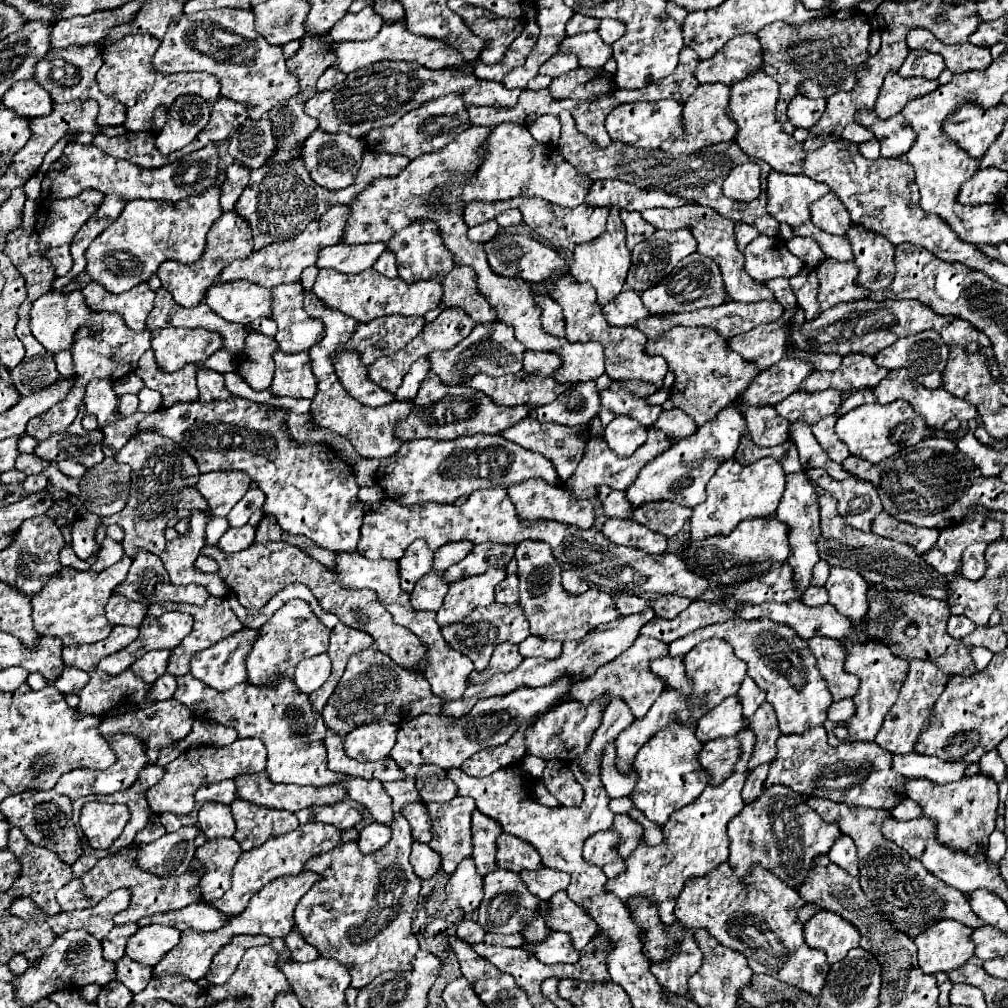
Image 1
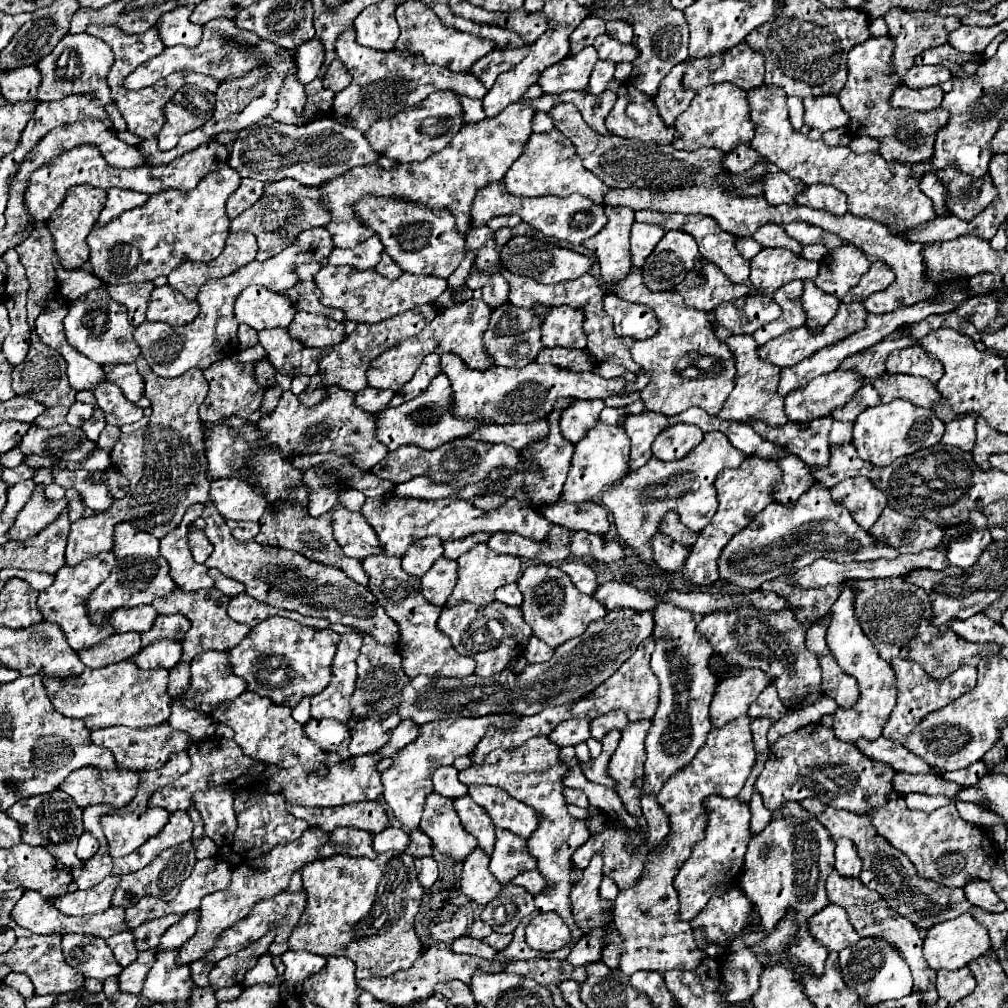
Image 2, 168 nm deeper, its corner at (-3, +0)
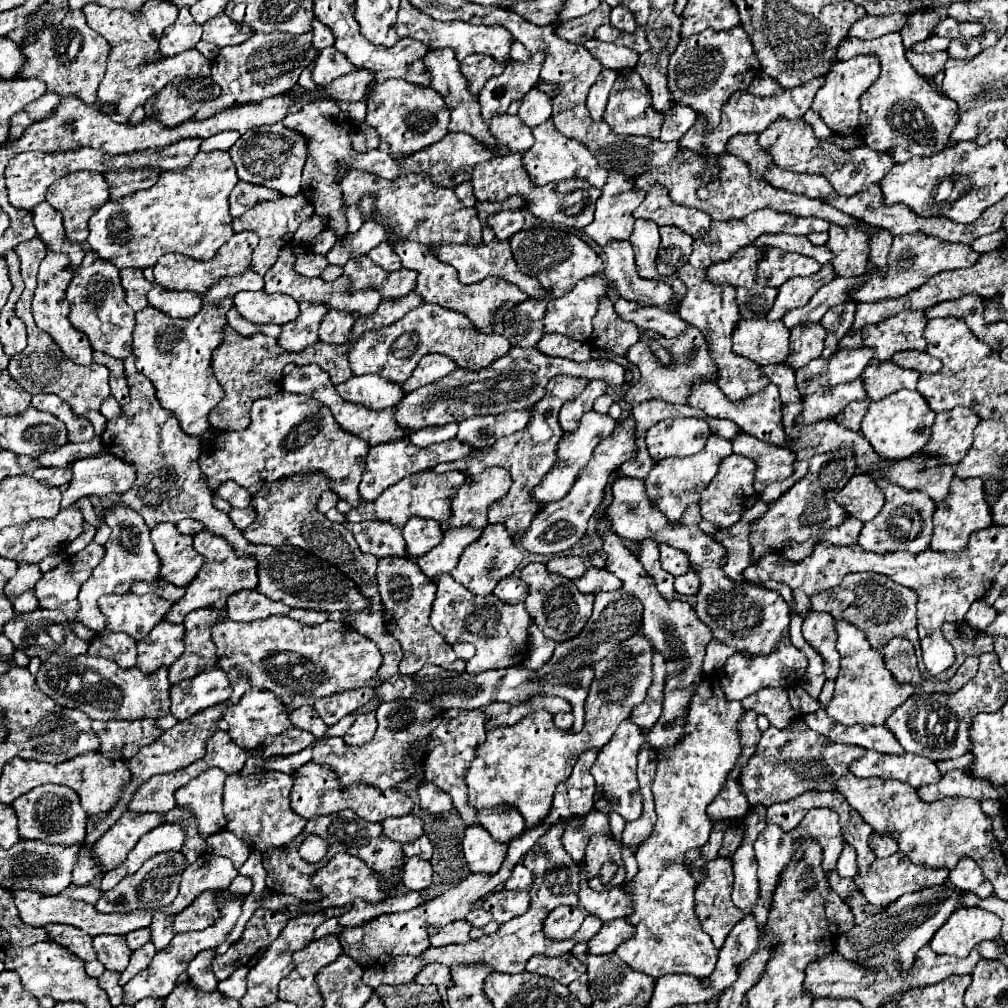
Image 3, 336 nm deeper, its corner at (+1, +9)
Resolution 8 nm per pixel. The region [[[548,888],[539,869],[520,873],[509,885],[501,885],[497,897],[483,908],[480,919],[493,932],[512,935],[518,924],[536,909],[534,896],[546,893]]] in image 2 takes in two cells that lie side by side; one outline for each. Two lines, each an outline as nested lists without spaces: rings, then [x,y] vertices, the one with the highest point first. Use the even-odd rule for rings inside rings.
[[[539,869],[520,873],[516,878],[513,878],[512,884],[523,886],[533,896],[546,893],[549,888],[545,877],[540,874]]]
[[[509,882],[509,885],[501,885],[497,897],[485,905],[480,919],[493,932],[512,935],[518,924],[535,909],[534,896],[523,886]]]

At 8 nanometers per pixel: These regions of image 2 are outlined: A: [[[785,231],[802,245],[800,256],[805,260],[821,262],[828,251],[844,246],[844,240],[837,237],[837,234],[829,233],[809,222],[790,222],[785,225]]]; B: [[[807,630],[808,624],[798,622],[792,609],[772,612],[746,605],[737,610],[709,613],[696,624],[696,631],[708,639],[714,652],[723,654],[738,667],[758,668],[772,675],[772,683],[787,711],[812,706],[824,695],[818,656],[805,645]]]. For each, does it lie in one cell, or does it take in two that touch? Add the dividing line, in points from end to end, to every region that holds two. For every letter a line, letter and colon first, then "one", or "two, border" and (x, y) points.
A: two, border (802, 245), (821, 243), (828, 250)
B: one

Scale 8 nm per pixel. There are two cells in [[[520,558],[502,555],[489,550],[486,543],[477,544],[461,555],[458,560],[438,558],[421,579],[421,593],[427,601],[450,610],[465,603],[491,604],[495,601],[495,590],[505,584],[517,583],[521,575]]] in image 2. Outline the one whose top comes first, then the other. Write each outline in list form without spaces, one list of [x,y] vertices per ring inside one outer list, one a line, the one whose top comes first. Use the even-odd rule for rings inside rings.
[[[486,543],[477,544],[469,552],[461,555],[456,562],[458,564],[458,580],[455,583],[453,593],[449,595],[449,599],[447,599],[442,609],[450,610],[465,603],[491,604],[495,601],[495,590],[500,586],[505,586],[505,584],[517,583],[522,571],[520,558],[497,554],[493,550],[489,550]]]
[[[438,558],[421,579],[421,593],[427,601],[443,607],[457,583],[458,564],[456,560]]]

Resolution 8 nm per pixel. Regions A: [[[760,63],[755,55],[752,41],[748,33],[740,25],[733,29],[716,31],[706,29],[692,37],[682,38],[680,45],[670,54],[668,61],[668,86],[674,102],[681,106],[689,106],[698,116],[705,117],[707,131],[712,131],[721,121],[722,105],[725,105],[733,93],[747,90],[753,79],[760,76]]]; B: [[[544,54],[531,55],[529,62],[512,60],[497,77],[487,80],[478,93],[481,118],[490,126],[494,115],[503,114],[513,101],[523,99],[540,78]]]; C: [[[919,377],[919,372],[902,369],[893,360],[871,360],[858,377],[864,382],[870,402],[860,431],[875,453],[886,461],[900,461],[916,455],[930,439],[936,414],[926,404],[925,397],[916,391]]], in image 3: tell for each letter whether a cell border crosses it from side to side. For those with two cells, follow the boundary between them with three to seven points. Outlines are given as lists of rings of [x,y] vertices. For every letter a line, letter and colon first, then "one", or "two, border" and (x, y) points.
A: one
B: one
C: two, border (915, 390), (900, 388), (878, 400), (870, 402)

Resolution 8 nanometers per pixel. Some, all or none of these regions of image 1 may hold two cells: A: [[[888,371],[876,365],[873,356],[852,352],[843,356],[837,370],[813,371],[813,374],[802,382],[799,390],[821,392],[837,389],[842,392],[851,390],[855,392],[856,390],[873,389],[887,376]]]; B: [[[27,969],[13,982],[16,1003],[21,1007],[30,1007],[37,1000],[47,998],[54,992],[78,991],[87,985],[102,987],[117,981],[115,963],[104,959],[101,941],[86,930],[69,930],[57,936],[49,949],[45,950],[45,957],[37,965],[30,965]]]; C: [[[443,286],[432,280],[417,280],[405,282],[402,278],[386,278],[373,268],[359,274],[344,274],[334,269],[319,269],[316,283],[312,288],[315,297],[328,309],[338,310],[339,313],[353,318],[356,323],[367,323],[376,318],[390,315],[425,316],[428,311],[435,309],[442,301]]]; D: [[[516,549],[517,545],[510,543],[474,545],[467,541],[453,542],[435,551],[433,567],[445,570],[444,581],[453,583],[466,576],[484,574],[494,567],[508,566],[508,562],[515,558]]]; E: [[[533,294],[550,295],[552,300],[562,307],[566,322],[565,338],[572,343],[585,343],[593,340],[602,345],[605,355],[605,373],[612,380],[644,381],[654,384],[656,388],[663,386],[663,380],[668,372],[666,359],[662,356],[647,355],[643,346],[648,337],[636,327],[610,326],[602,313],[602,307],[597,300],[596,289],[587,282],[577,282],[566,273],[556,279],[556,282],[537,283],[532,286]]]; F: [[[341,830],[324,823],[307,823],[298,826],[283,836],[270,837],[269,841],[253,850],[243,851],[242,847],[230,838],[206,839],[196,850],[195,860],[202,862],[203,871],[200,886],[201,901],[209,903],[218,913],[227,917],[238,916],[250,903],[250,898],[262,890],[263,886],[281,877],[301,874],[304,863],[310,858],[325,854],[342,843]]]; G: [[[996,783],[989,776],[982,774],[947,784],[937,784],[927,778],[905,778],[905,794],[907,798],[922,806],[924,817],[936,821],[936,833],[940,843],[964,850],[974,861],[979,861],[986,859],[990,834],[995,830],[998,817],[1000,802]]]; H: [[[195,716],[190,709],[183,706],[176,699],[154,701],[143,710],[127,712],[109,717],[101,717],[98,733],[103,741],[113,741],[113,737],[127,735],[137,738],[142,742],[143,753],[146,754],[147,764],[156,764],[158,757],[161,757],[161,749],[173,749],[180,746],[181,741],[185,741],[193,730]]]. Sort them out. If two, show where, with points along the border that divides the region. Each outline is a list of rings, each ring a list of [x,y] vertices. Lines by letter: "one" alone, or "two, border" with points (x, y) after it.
A: one
B: one
C: one
D: two, border (474, 545), (461, 560), (453, 563), (445, 571)
E: one
F: two, border (242, 850), (231, 870), (229, 887), (219, 897), (208, 902)
G: one
H: one

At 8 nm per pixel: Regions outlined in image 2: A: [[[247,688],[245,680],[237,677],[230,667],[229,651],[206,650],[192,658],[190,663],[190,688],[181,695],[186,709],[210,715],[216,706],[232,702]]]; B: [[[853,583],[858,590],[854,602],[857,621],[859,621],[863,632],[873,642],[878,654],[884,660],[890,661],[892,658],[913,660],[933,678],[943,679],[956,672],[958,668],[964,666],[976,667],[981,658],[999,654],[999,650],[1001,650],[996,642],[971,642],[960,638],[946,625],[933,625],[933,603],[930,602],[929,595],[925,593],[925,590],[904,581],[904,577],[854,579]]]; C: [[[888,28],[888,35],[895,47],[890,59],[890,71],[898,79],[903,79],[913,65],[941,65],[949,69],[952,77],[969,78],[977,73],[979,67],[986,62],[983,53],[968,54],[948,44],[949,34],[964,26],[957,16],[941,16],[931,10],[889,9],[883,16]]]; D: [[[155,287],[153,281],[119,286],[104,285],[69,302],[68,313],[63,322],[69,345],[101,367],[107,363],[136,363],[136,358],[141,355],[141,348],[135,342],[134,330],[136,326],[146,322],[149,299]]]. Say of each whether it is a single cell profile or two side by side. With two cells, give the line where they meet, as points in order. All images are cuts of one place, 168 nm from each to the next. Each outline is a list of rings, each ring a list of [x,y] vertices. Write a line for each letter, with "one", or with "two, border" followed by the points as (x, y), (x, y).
A: one
B: one
C: two, border (947, 43), (924, 49), (914, 58), (914, 64)
D: two, border (106, 285), (105, 290), (107, 294), (124, 307), (127, 319), (134, 327)

